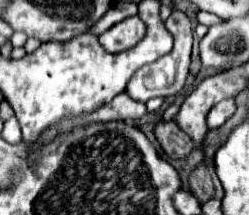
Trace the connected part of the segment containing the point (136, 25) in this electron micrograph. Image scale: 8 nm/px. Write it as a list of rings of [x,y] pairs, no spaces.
[[[130,16],[130,18],[124,18],[122,22],[114,24],[112,28],[108,28],[102,36],[100,36],[100,44],[112,54],[116,52],[122,52],[122,50],[128,50],[132,46],[136,46],[142,38],[144,38],[144,32],[146,30],[146,24],[140,20],[140,16]]]

